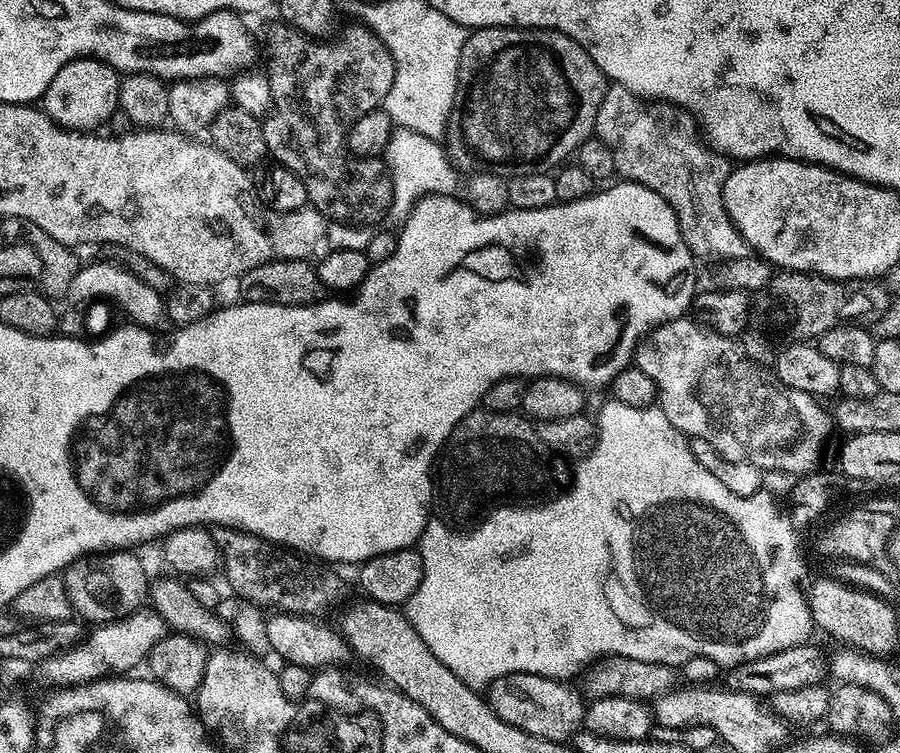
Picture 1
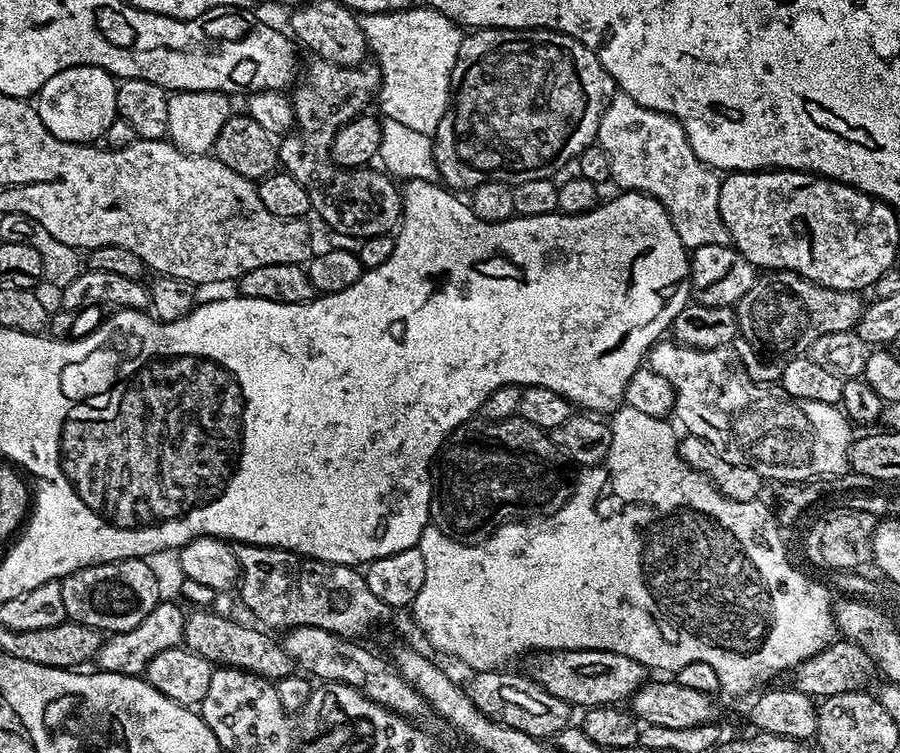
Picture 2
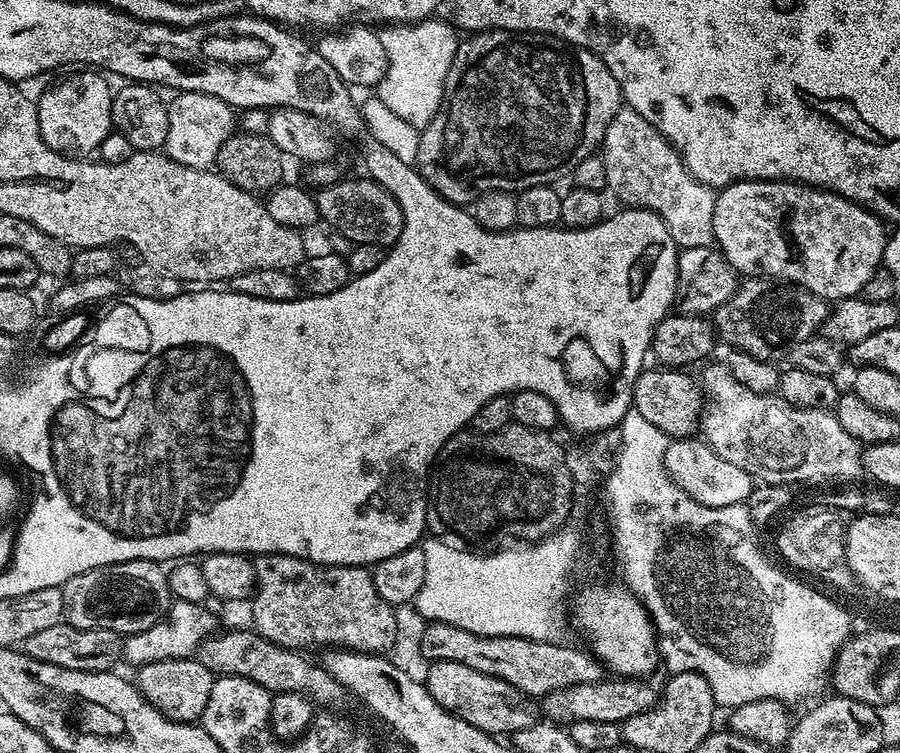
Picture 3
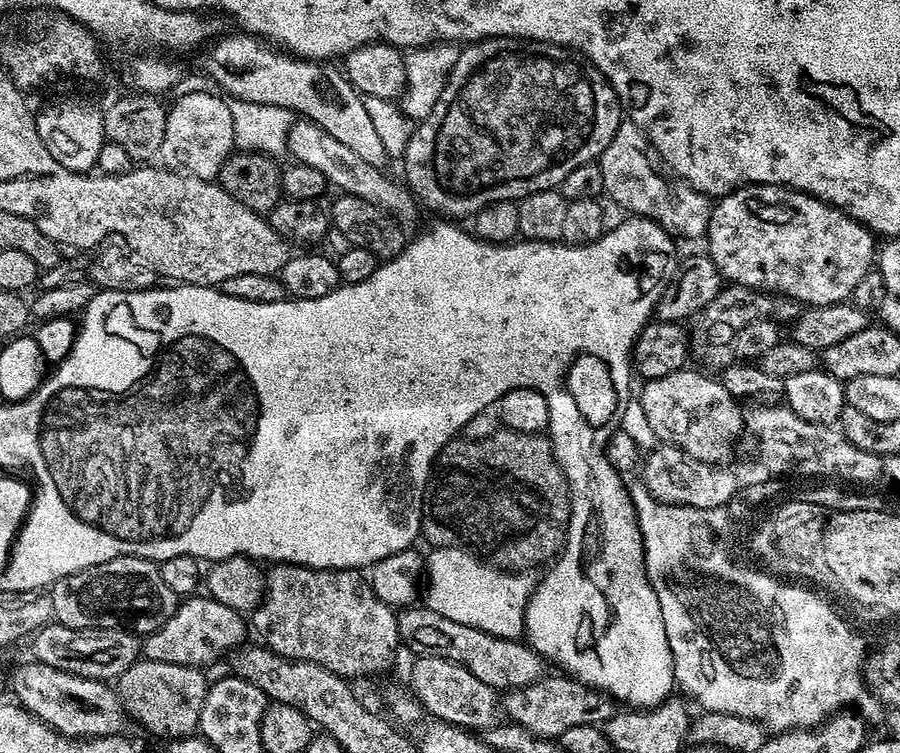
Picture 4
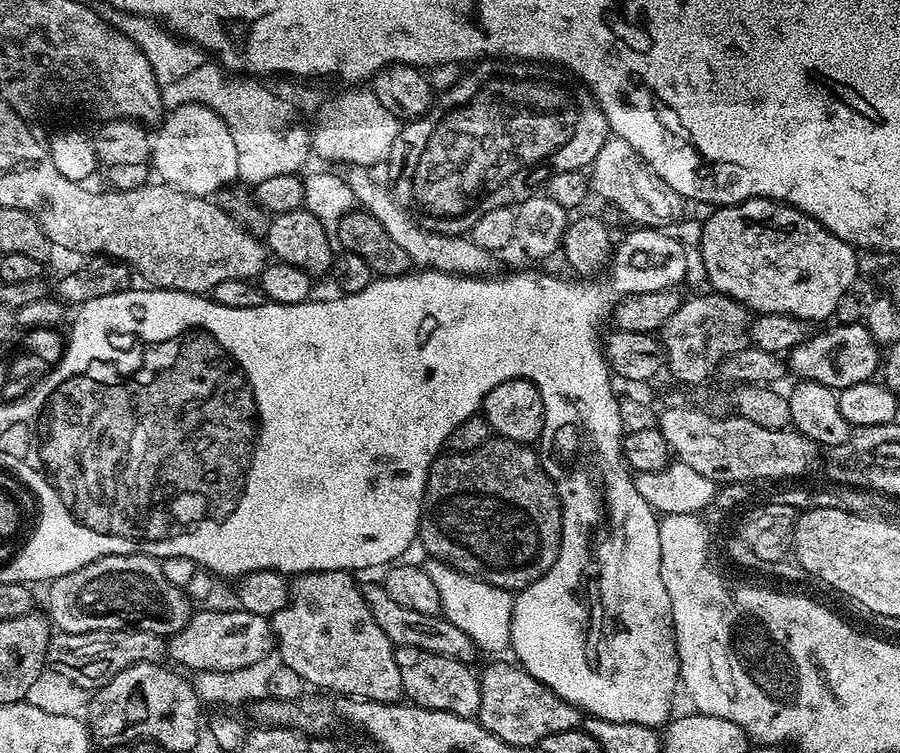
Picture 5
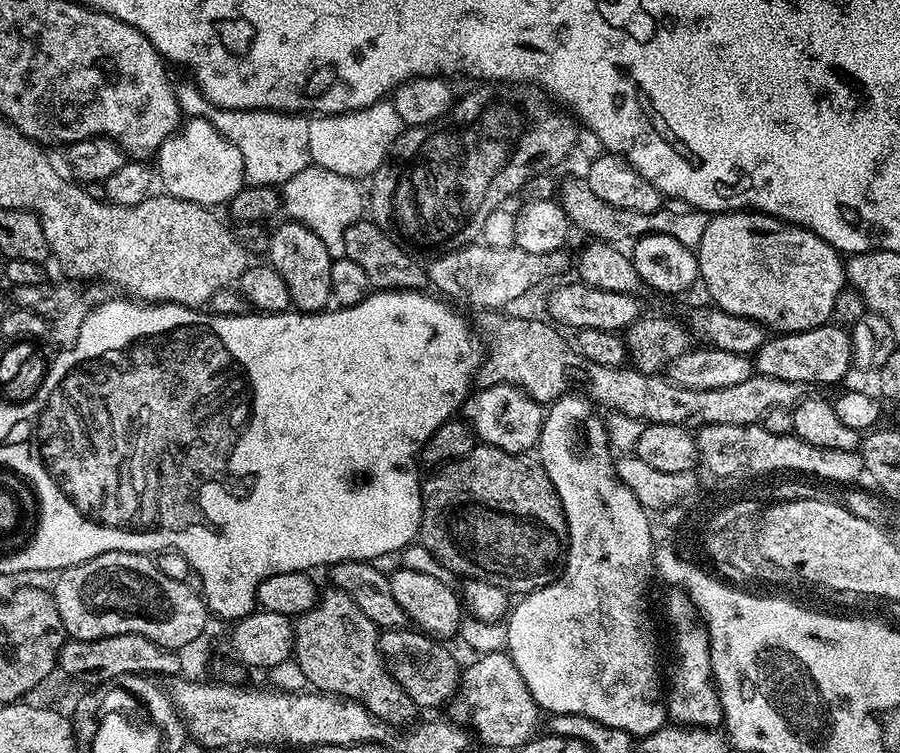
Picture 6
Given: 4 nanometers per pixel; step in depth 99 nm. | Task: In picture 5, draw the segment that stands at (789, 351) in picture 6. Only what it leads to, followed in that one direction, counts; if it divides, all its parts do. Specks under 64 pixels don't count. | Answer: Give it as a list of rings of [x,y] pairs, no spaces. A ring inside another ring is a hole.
[[[837,323],[835,327],[825,332],[815,331],[809,340],[794,346],[792,352],[787,353],[787,371],[791,375],[793,372],[797,381],[809,380],[839,390],[866,382],[877,375],[882,348],[870,334],[868,325]]]

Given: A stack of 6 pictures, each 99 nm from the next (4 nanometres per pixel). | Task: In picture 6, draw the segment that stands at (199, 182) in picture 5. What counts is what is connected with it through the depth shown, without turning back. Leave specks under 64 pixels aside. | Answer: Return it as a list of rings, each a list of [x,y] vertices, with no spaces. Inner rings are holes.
[[[202,118],[185,119],[182,127],[162,142],[154,157],[154,168],[158,173],[158,184],[164,187],[161,189],[167,195],[209,210],[215,209],[215,204],[227,205],[246,184],[242,154],[238,154],[238,149]]]

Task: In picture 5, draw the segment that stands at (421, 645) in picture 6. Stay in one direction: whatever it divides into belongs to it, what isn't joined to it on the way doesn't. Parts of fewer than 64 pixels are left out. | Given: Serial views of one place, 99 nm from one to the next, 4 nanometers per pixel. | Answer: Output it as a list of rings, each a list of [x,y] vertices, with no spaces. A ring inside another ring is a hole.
[[[396,648],[398,674],[402,674],[404,696],[430,710],[446,710],[459,716],[475,717],[480,711],[480,682],[477,673],[460,660],[430,654],[417,648]]]

